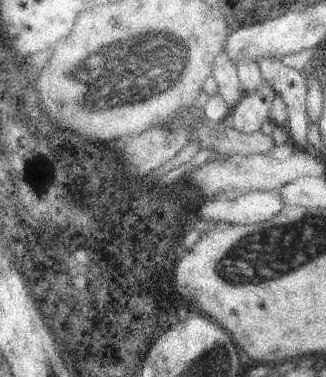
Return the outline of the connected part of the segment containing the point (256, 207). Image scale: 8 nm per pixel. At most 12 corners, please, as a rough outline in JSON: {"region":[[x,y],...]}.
{"region":[[276,191],[213,199],[199,217],[218,225],[253,224],[283,206]]}

